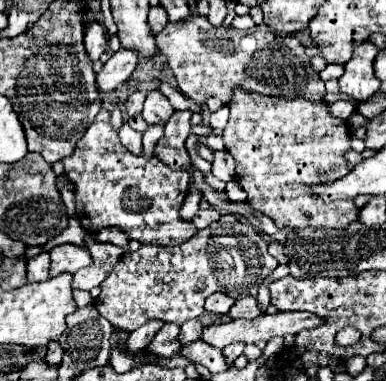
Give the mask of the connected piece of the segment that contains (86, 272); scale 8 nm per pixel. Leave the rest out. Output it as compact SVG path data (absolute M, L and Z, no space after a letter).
M86 233L84 237L84 247L90 251L92 255L92 265L86 269L80 269L74 273L74 281L72 287L74 289L84 289L90 291L92 287L98 287L114 269L116 261L122 257L127 251L137 251L141 247L141 243L131 240L130 245L125 250L112 245L112 243L100 243L96 241L94 233Z

